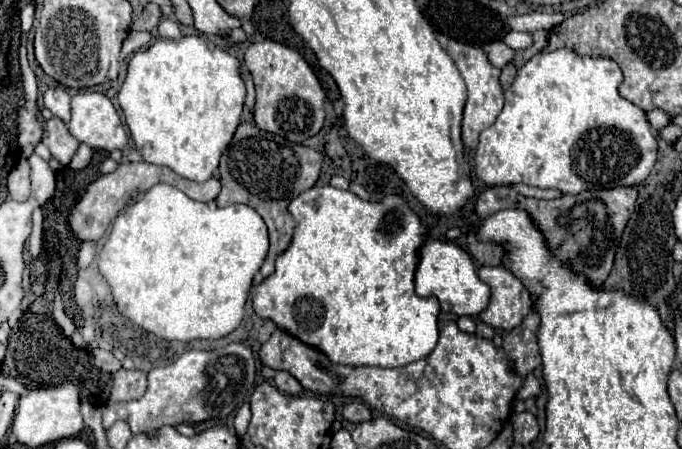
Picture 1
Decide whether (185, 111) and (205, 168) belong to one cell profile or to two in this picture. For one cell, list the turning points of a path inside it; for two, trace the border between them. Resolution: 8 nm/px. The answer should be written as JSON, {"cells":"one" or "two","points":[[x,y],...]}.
{"cells":"one","points":[[197,140]]}

